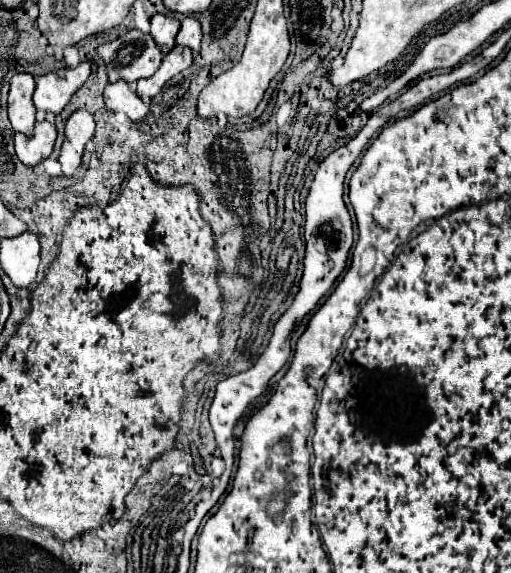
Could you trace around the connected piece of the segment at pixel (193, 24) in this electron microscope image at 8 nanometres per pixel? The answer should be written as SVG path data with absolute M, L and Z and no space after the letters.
M186 17L182 21L182 27L180 27L180 33L176 37L176 43L178 45L184 45L184 47L190 47L194 53L200 51L200 39L202 39L202 31L200 31L200 23L194 19L194 17Z

